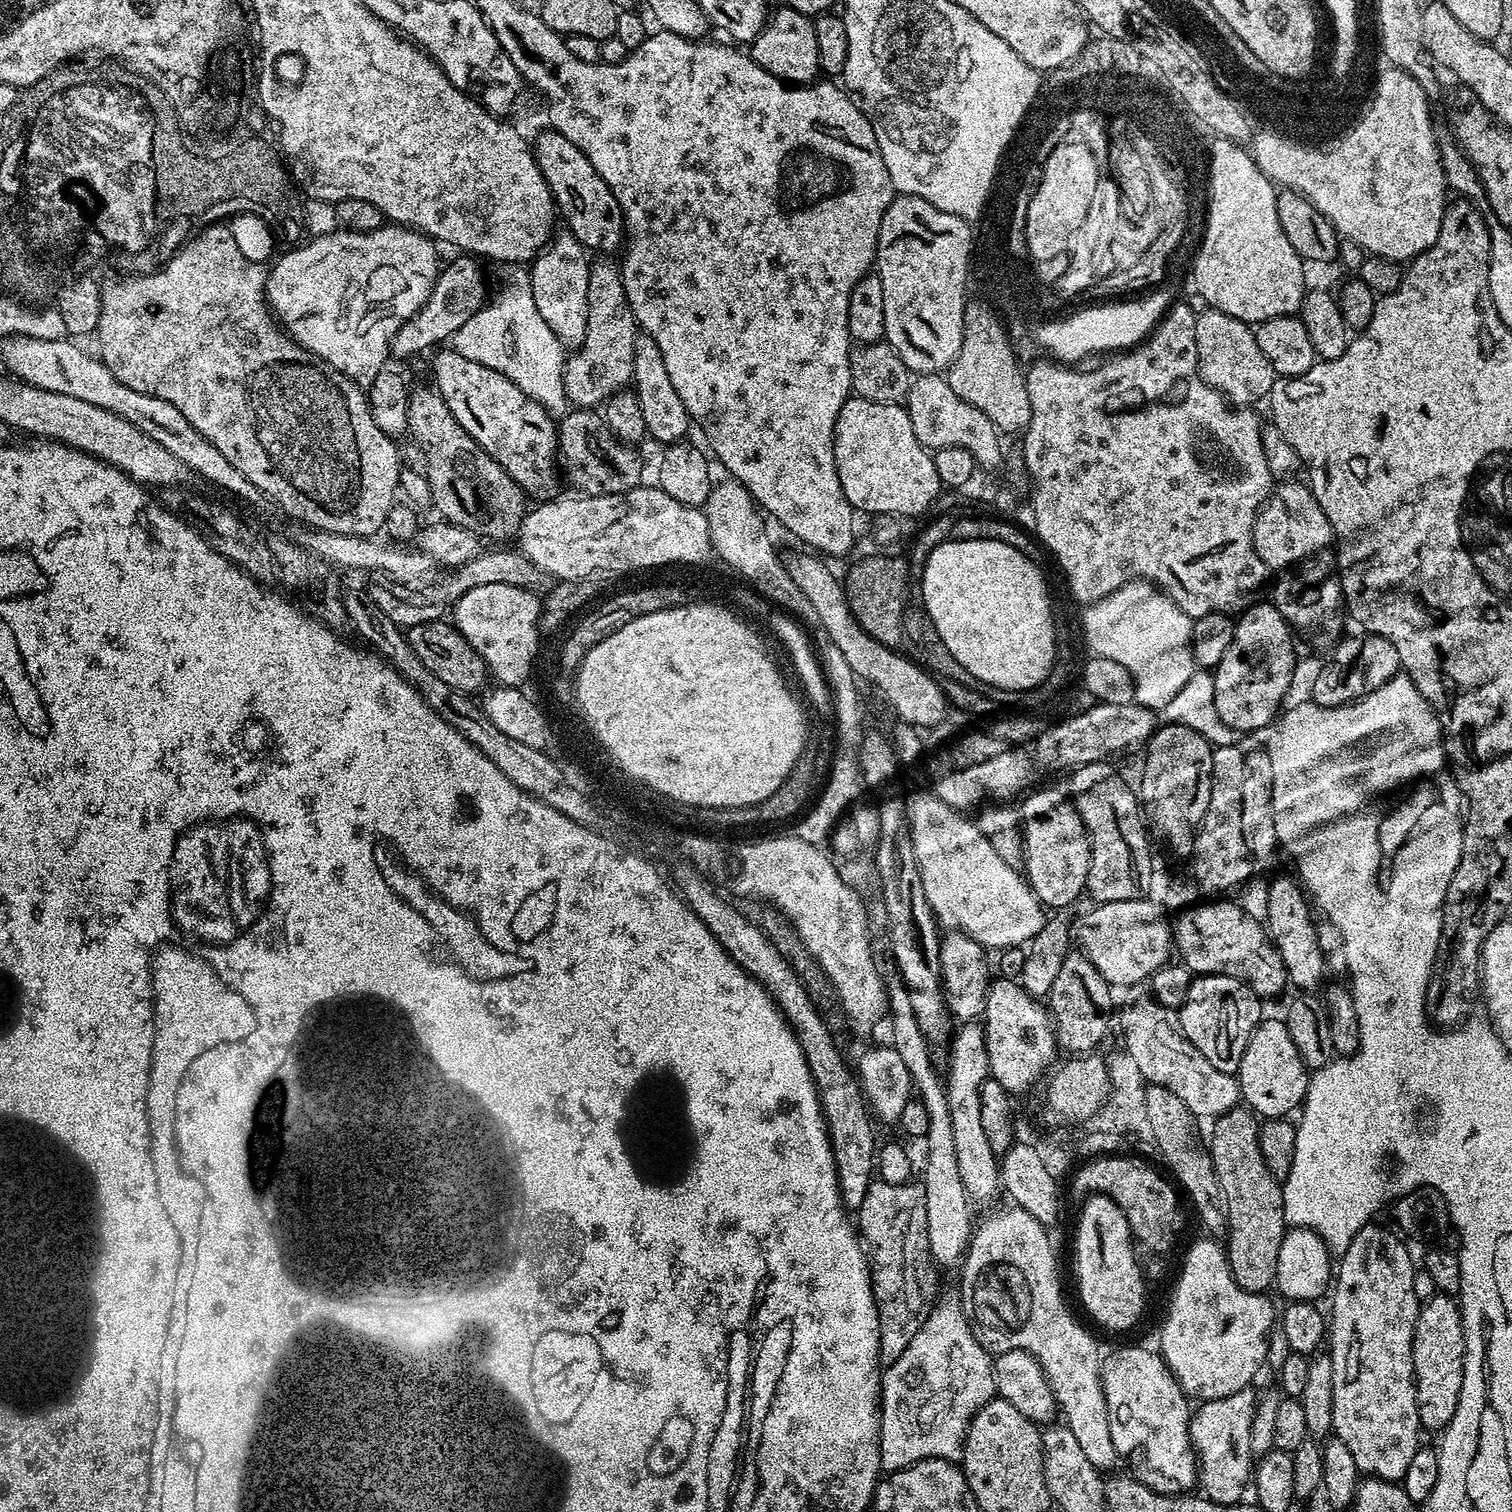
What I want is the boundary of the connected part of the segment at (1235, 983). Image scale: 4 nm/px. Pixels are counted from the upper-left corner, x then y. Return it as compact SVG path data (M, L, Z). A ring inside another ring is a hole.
M1196 976L1186 994L1186 1002L1178 1010L1178 1028L1215 1069L1235 1074L1240 1069L1242 1054L1246 1054L1246 1046L1262 1019L1260 1004L1261 997L1238 978Z

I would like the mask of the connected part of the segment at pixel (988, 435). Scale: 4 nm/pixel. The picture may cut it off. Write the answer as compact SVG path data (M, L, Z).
M920 374L912 381L912 389L906 405L912 423L914 438L929 450L946 446L962 446L970 450L981 469L996 468L1000 464L1001 433L992 425L990 418L982 414L970 402L962 402L954 390L950 390L947 379L940 374Z

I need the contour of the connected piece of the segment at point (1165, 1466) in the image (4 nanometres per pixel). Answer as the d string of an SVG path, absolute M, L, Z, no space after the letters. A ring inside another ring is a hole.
M1120 1348L1117 1352L1107 1353L1103 1357L1101 1382L1106 1398L1106 1410L1110 1414L1110 1438L1114 1438L1116 1453L1128 1452L1129 1458L1132 1459L1131 1471L1147 1488L1165 1494L1191 1493L1198 1484L1198 1469L1196 1451L1192 1448L1188 1429L1190 1400L1159 1351L1152 1349L1151 1352L1148 1348Z

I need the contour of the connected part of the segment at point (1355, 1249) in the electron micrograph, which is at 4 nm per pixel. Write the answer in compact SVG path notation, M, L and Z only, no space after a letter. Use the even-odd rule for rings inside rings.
M1376 1222L1365 1224L1350 1242L1350 1246L1339 1257L1340 1269L1334 1272L1334 1287L1331 1289L1332 1304L1336 1307L1336 1320L1329 1319L1326 1324L1326 1348L1334 1357L1334 1394L1333 1394L1333 1424L1331 1431L1335 1439L1346 1442L1346 1450L1354 1457L1358 1470L1365 1477L1377 1480L1403 1481L1406 1466L1410 1466L1410 1458L1414 1458L1416 1449L1421 1447L1422 1429L1418 1418L1418 1402L1416 1401L1416 1379L1412 1373L1412 1343L1414 1342L1414 1326L1420 1313L1421 1300L1414 1298L1414 1274L1418 1271L1417 1265L1412 1265L1412 1256L1408 1248L1388 1228L1379 1228Z

